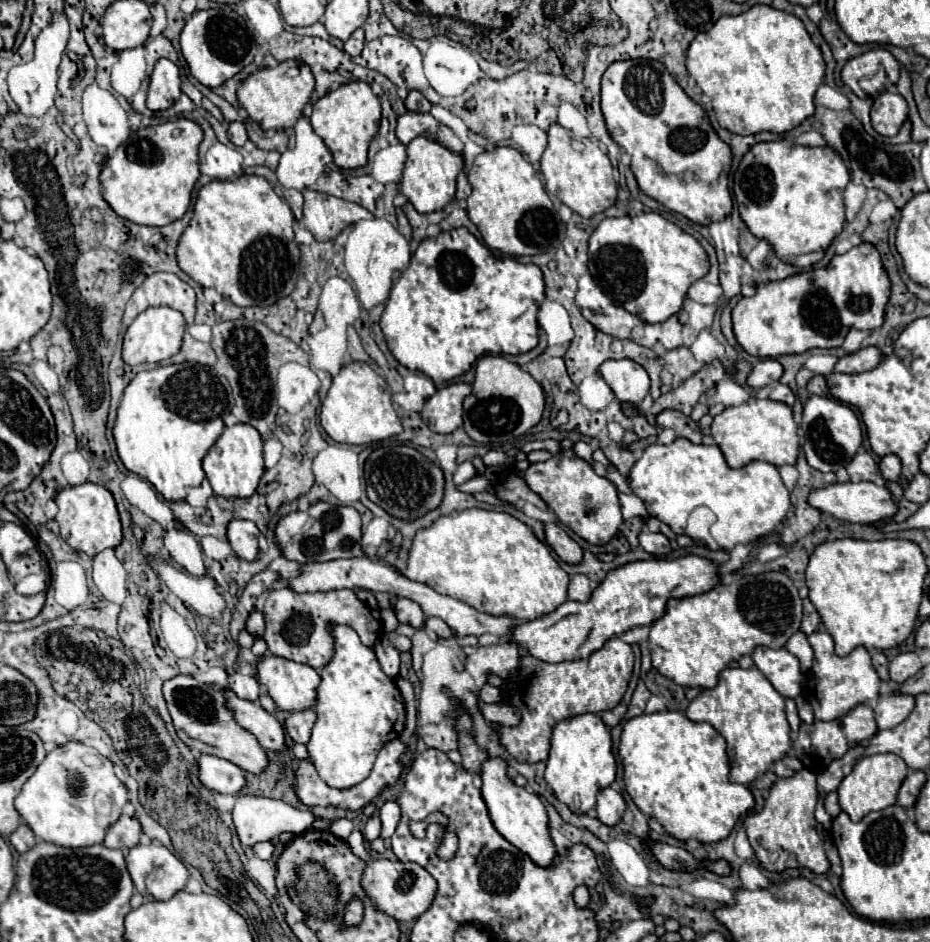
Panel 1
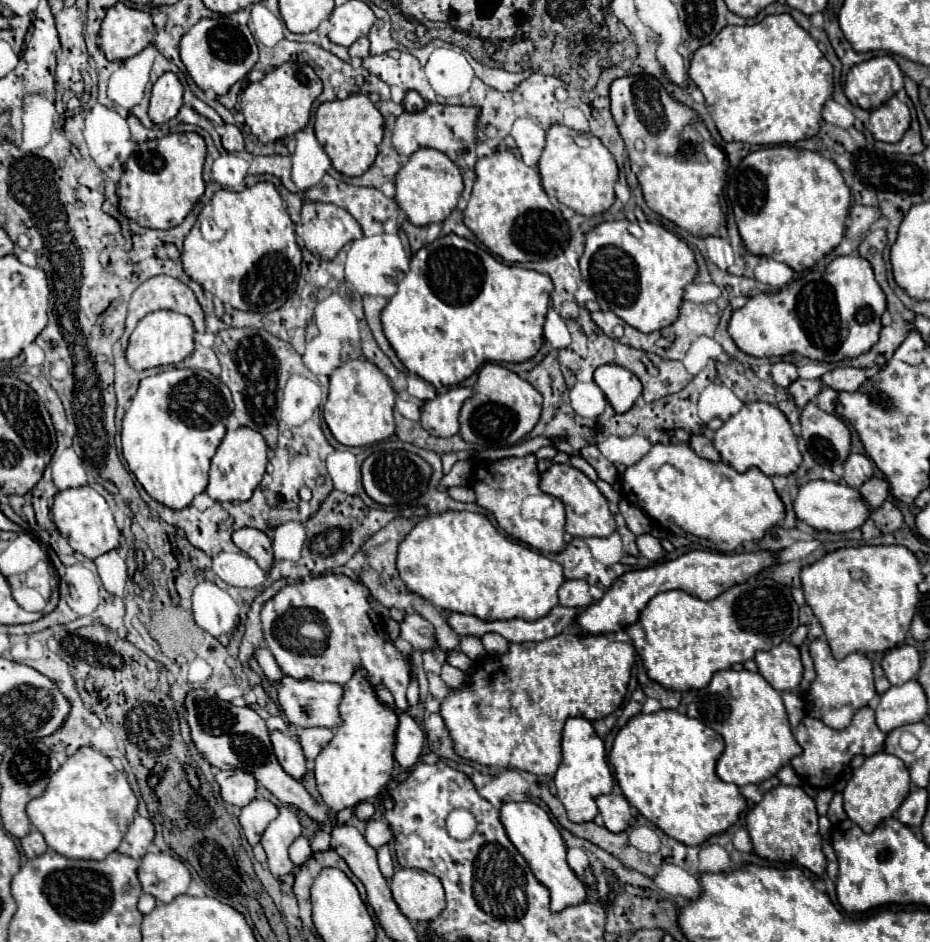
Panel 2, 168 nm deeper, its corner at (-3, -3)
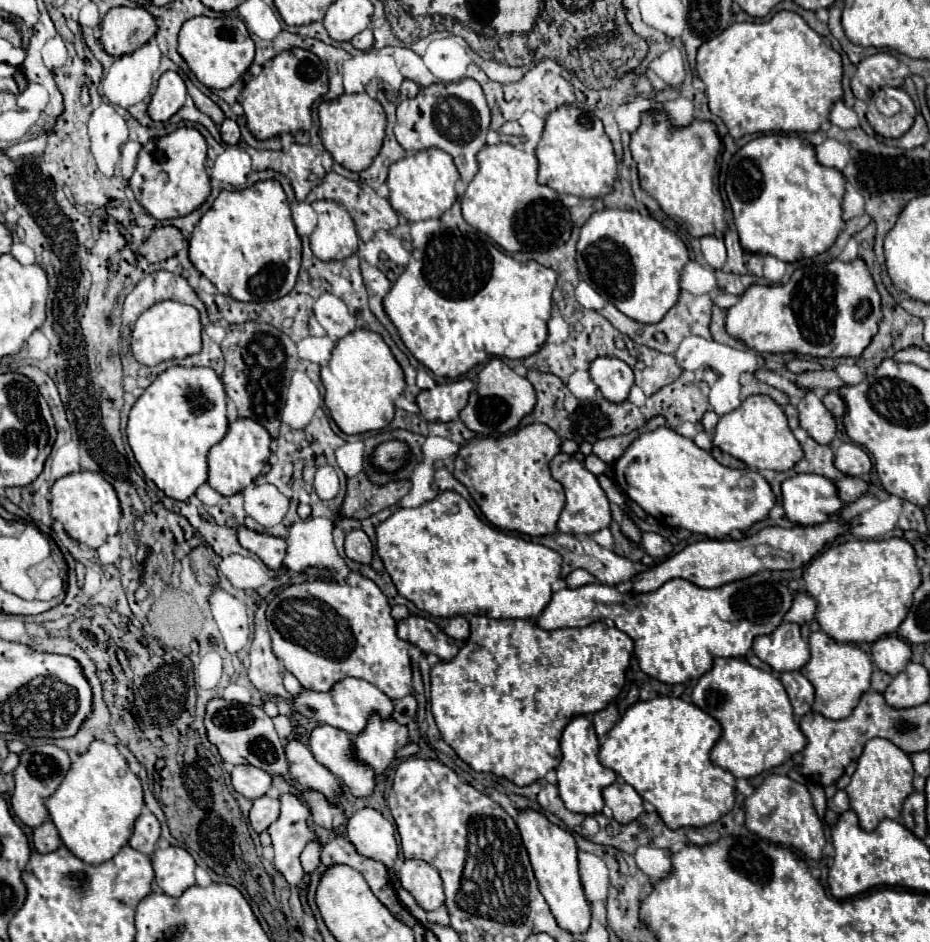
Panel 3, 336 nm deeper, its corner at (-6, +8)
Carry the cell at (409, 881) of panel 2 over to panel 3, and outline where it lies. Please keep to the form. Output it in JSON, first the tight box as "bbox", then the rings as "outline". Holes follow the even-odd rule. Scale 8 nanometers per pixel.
{"bbox":[399,860,443,910],"outline":[[[405,860],[399,866],[399,882],[401,886],[417,900],[417,904],[425,910],[437,910],[439,906],[443,906],[443,882],[439,872],[423,862],[423,860]]]}

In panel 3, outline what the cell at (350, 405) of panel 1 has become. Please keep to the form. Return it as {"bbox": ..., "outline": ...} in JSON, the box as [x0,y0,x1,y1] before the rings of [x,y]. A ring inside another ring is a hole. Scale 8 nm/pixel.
{"bbox":[321,328,405,434],"outline":[[[357,328],[335,342],[331,360],[321,368],[321,382],[325,386],[323,402],[345,434],[363,434],[389,426],[395,414],[395,400],[405,390],[403,370],[391,348],[381,334],[367,328]]]}

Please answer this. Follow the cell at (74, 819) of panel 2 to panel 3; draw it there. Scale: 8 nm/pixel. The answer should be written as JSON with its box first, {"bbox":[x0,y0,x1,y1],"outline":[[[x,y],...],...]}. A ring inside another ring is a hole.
{"bbox":[45,742,143,866],"outline":[[[95,742],[71,764],[63,784],[45,804],[63,844],[83,862],[97,866],[127,846],[143,810],[143,788],[115,746]]]}

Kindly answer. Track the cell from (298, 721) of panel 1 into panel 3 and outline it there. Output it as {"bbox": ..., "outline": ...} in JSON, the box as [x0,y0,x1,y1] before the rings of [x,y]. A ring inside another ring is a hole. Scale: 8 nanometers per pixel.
{"bbox":[309,724,375,796],"outline":[[[327,724],[317,726],[309,738],[309,750],[315,760],[329,768],[343,784],[353,792],[353,796],[371,796],[375,788],[375,772],[371,766],[359,762],[353,754],[351,734],[331,728]]]}

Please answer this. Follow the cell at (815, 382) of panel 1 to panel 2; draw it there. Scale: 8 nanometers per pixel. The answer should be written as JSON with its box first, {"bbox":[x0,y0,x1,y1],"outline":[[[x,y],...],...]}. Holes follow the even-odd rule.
{"bbox":[816,387,838,413],"outline":[[[822,387],[822,391],[818,393],[816,397],[816,405],[828,413],[834,413],[834,407],[836,407],[836,395],[838,391],[834,391],[832,387]]]}

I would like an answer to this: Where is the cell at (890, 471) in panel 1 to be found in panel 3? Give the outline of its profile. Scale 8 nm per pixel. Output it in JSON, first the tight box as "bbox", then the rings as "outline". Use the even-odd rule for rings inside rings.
{"bbox":[835,476,867,504],"outline":[[[845,476],[843,480],[835,482],[837,486],[837,496],[841,498],[843,504],[851,504],[853,500],[857,500],[859,496],[863,496],[867,492],[867,482],[863,478],[855,478],[855,476]]]}

